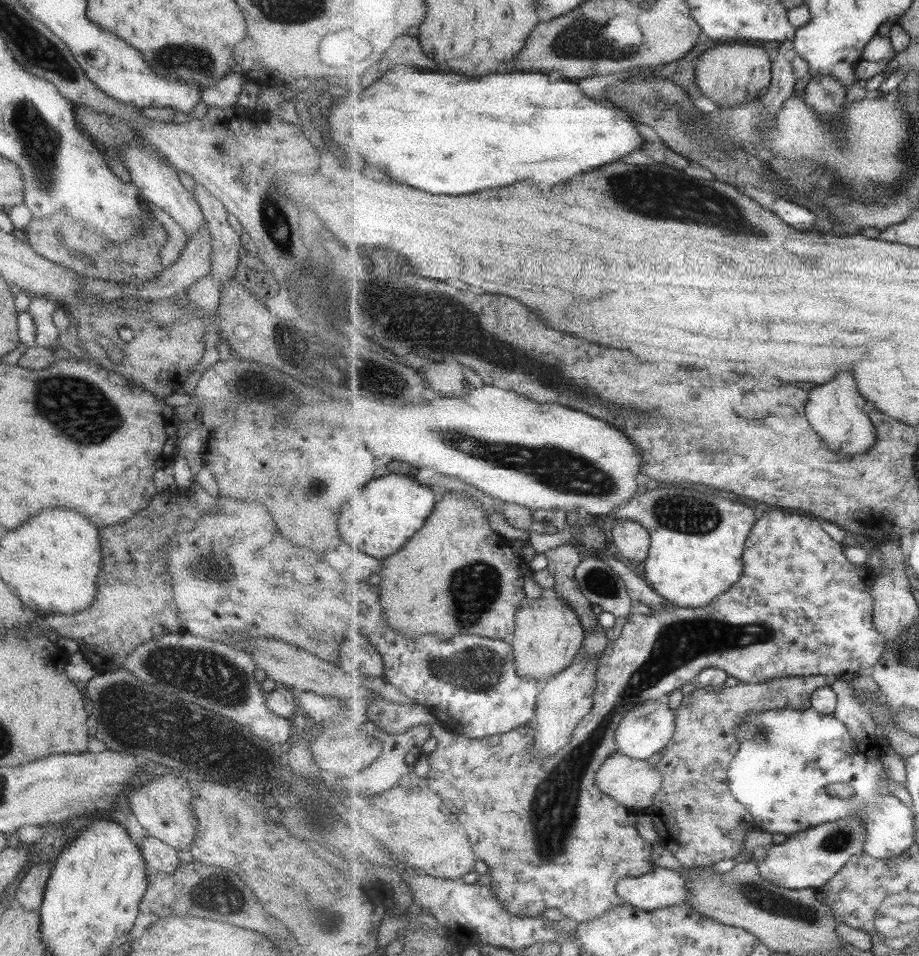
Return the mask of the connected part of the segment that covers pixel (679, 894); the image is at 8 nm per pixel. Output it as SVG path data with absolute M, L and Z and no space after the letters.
M655 868L651 874L640 878L624 878L617 885L617 893L621 900L628 905L633 905L647 911L676 906L686 903L689 899L688 879L682 876L680 870L668 868Z

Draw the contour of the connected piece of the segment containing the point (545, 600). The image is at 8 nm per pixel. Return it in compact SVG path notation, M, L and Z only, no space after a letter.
M549 593L539 600L527 599L517 616L517 632L511 640L515 648L518 674L543 684L570 668L585 648L587 630L580 615L565 600Z

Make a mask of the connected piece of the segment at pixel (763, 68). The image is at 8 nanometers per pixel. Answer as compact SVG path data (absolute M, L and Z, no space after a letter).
M728 44L726 46L718 46L712 50L703 50L695 60L696 81L700 88L712 100L718 102L718 106L733 107L738 103L749 101L750 99L760 97L765 93L773 81L773 61L772 56L762 46L750 44Z

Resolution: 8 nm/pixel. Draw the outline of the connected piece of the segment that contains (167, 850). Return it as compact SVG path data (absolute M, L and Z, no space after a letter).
M145 836L144 841L140 844L140 849L150 872L170 875L181 864L179 851L156 838Z

